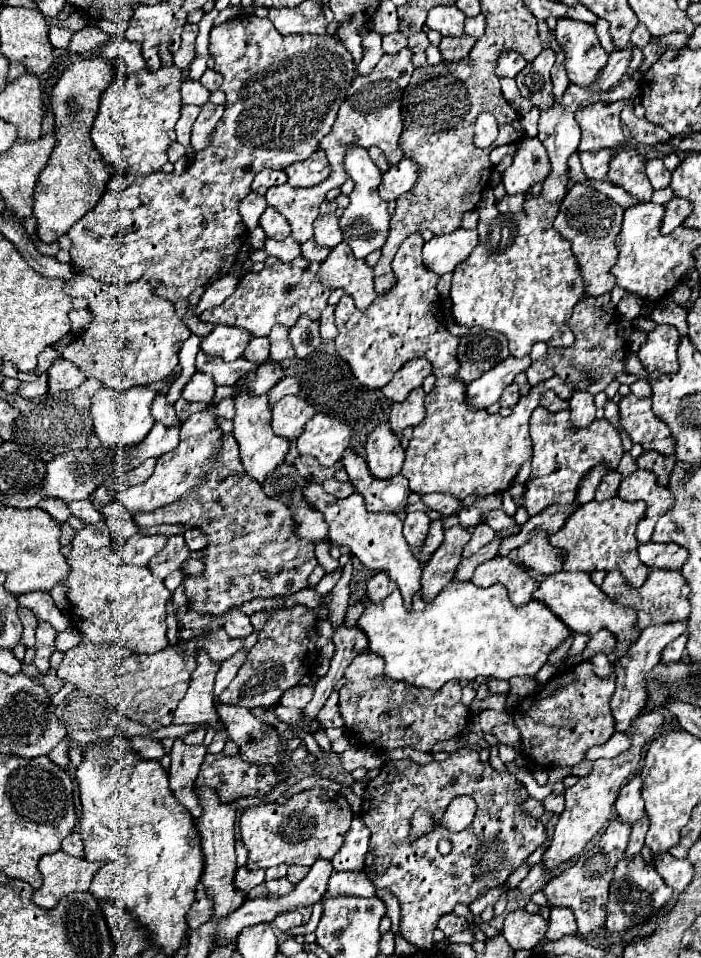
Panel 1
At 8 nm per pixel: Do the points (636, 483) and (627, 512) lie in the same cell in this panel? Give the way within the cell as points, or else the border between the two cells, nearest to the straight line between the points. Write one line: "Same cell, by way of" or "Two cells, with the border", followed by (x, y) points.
Two cells, with the border (617, 496), (630, 502), (641, 500), (646, 503), (645, 514), (637, 523), (635, 531), (636, 538), (640, 543)

